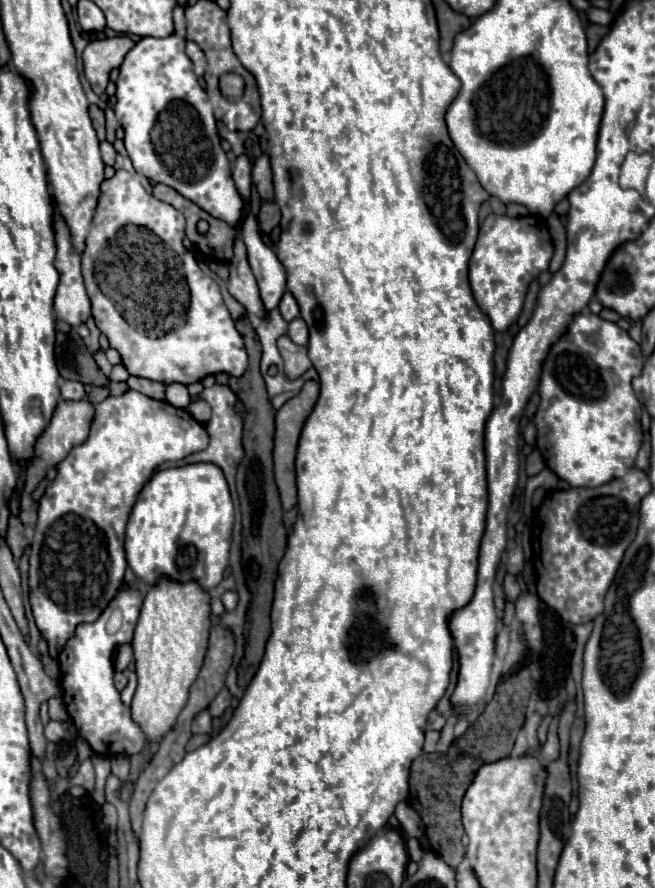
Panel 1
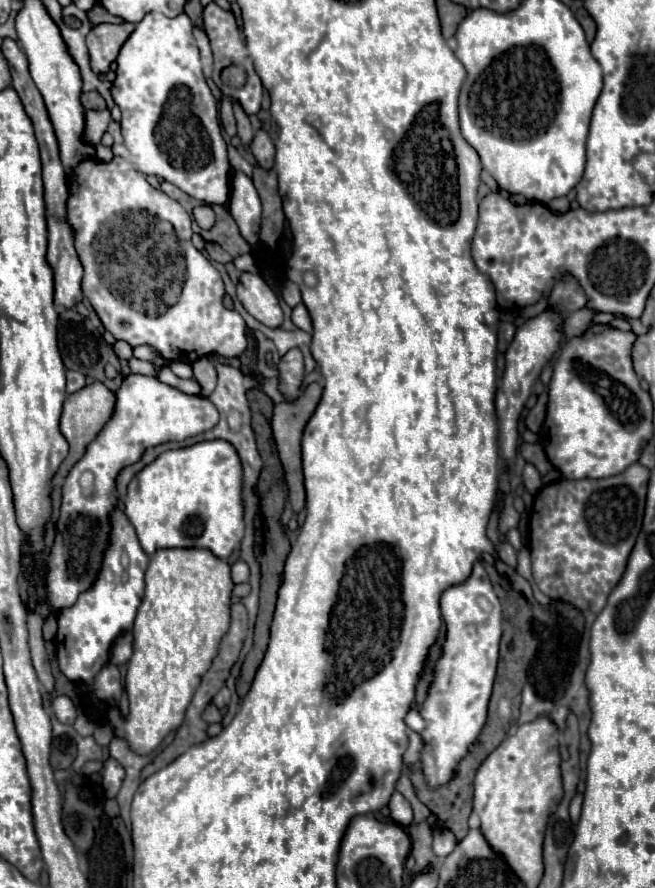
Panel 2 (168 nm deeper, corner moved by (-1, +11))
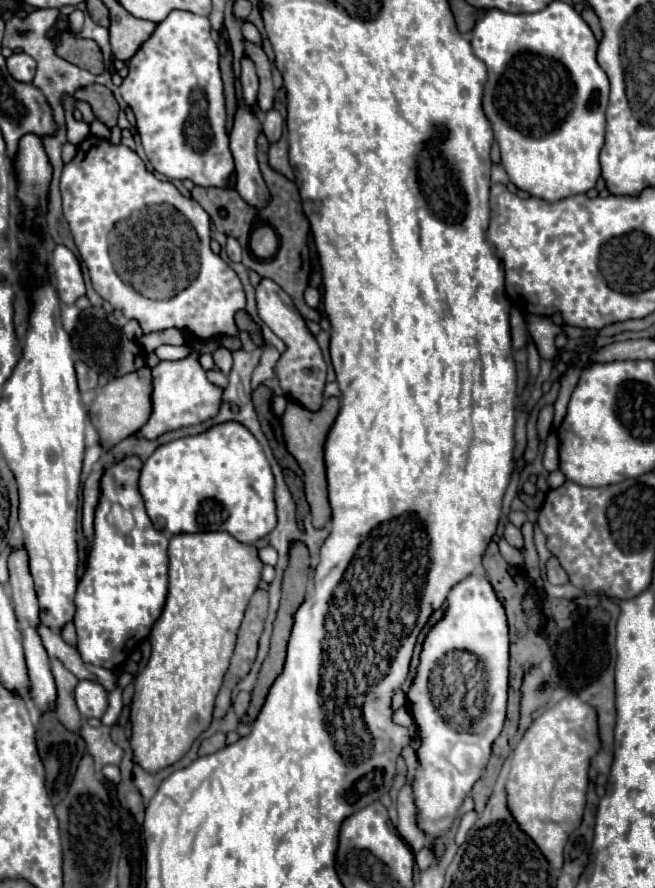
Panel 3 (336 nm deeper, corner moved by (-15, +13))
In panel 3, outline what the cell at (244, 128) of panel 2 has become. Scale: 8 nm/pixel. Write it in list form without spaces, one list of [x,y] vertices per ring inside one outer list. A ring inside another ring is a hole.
[[[243,55],[243,59],[241,59],[241,85],[243,85],[243,99],[247,101],[247,105],[253,111],[259,111],[255,105],[255,93],[259,87],[259,79],[255,73],[255,65],[247,55]]]

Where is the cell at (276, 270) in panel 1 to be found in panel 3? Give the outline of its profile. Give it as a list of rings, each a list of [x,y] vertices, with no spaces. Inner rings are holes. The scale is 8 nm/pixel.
[[[237,109],[229,147],[235,159],[235,189],[253,207],[261,209],[269,201],[267,185],[259,173],[255,141],[261,133],[261,121],[251,109]]]

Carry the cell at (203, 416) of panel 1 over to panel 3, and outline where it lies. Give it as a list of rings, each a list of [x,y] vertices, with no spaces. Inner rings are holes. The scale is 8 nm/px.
[[[219,347],[219,349],[213,353],[213,359],[215,359],[215,365],[217,365],[225,375],[231,371],[233,361],[231,361],[231,351],[229,351],[229,349]]]

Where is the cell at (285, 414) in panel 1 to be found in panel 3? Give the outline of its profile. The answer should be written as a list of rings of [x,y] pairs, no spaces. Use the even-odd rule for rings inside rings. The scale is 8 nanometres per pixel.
[[[329,397],[323,407],[315,413],[303,409],[301,405],[289,403],[287,411],[283,415],[283,435],[285,435],[285,443],[287,443],[287,451],[297,459],[299,467],[305,473],[305,495],[307,495],[307,503],[311,507],[311,515],[313,515],[313,527],[321,529],[325,527],[325,523],[331,519],[331,505],[329,505],[329,497],[327,497],[327,479],[325,479],[325,459],[323,459],[323,447],[325,447],[325,439],[327,433],[331,429],[331,425],[335,423],[335,417],[339,413],[339,399],[337,397]]]

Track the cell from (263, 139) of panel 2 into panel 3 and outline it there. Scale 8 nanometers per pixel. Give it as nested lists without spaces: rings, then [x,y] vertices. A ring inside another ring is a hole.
[[[271,109],[265,117],[263,117],[263,133],[269,139],[269,143],[279,141],[281,133],[283,133],[283,117],[279,111]]]

